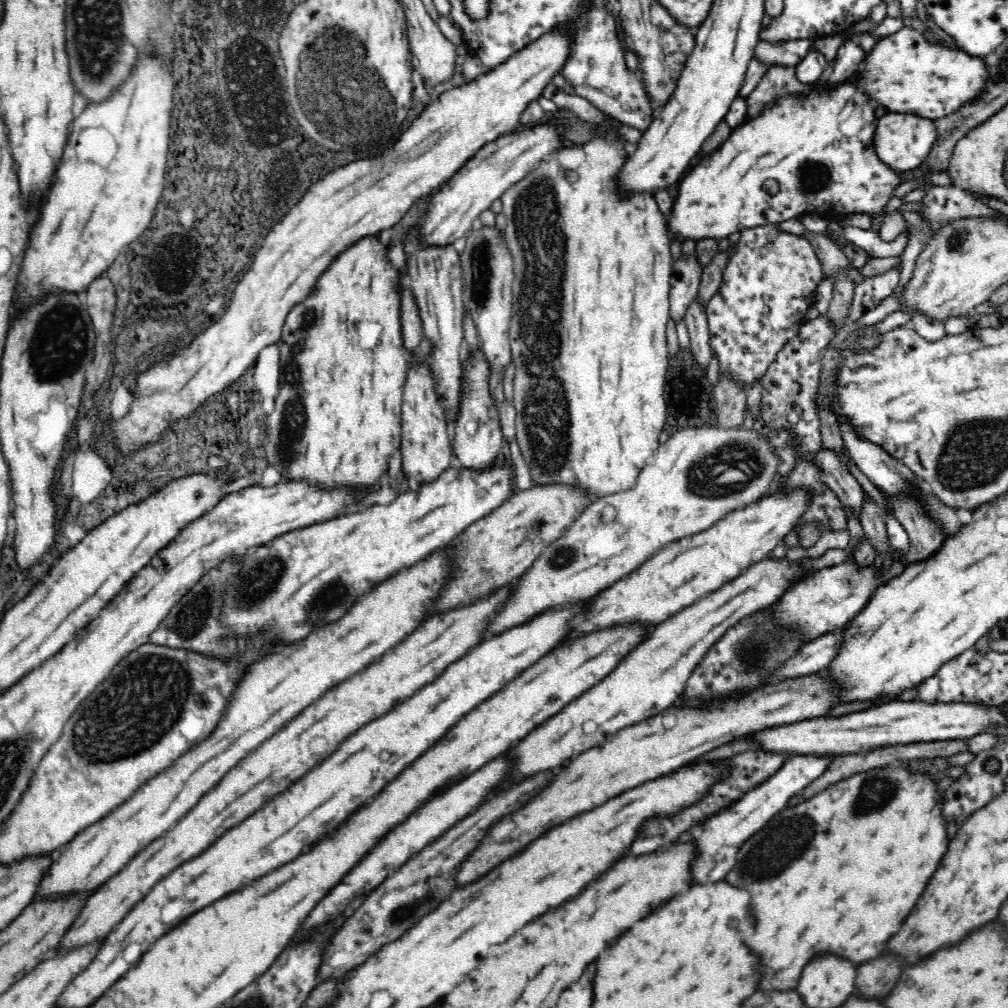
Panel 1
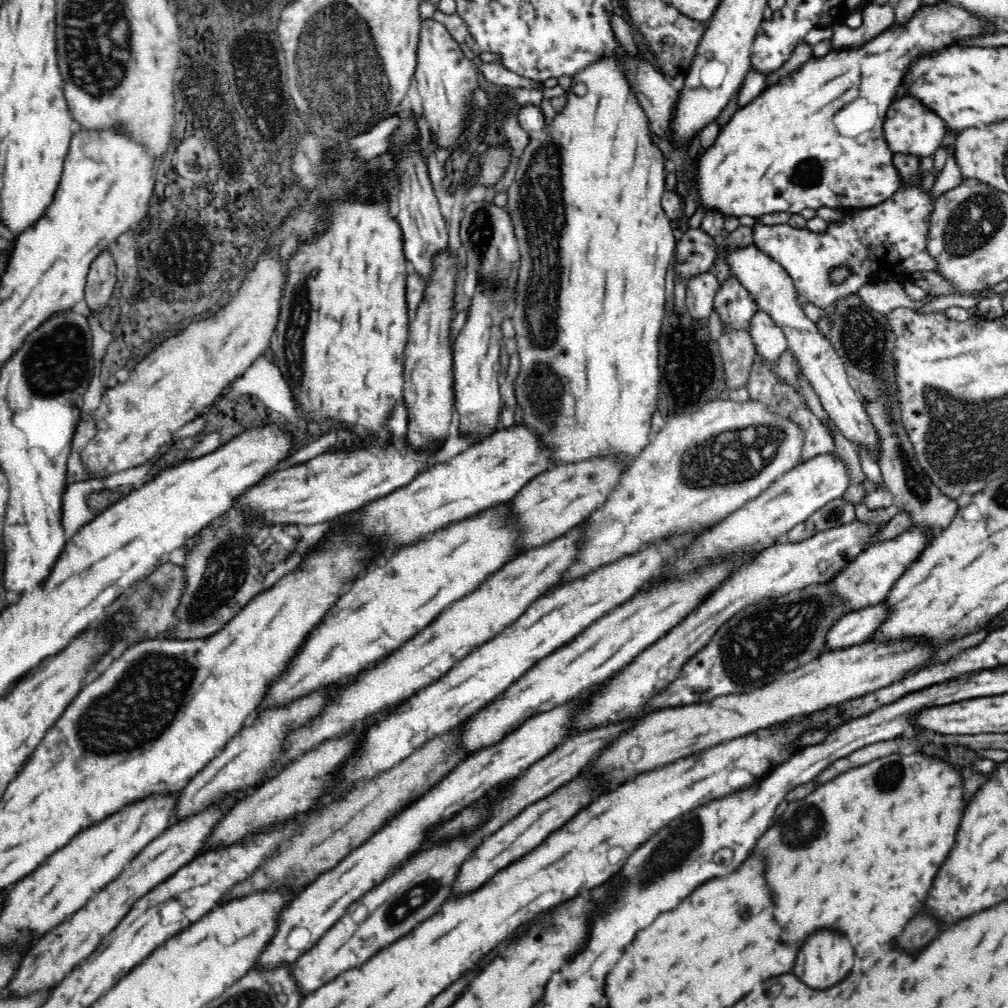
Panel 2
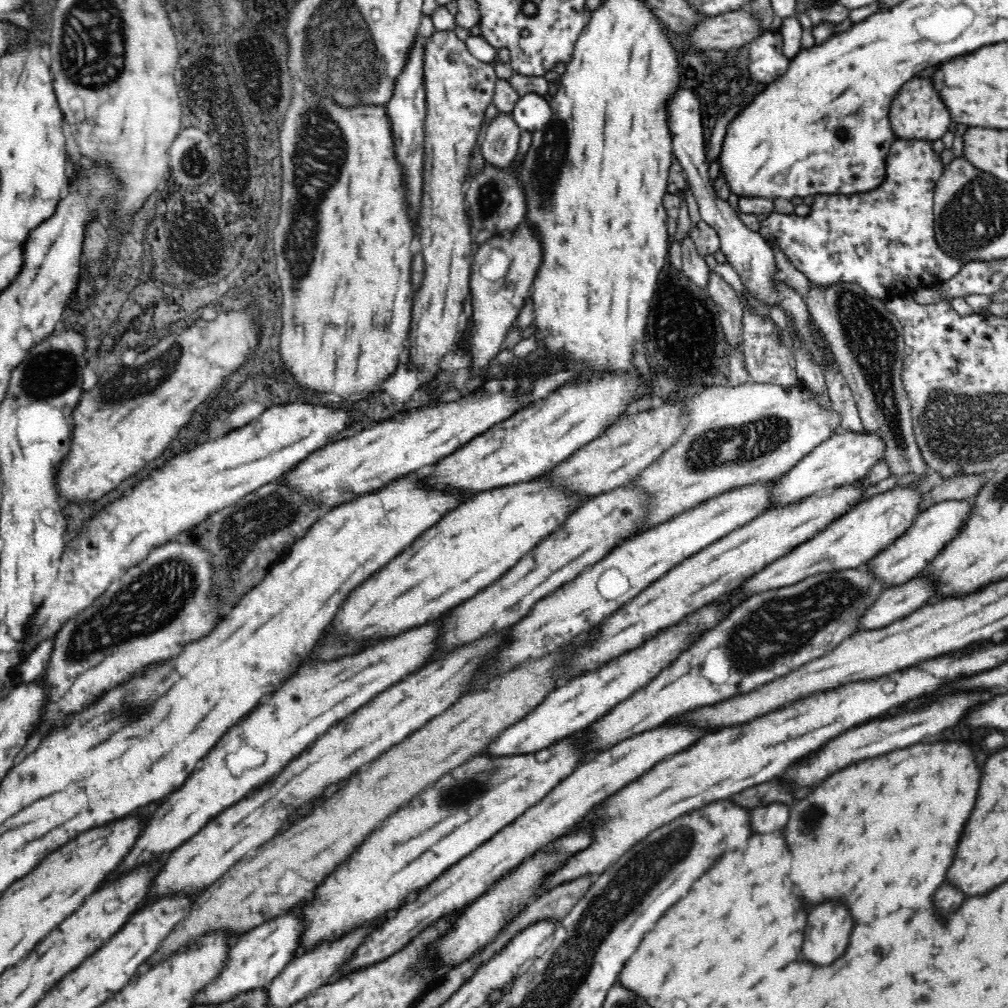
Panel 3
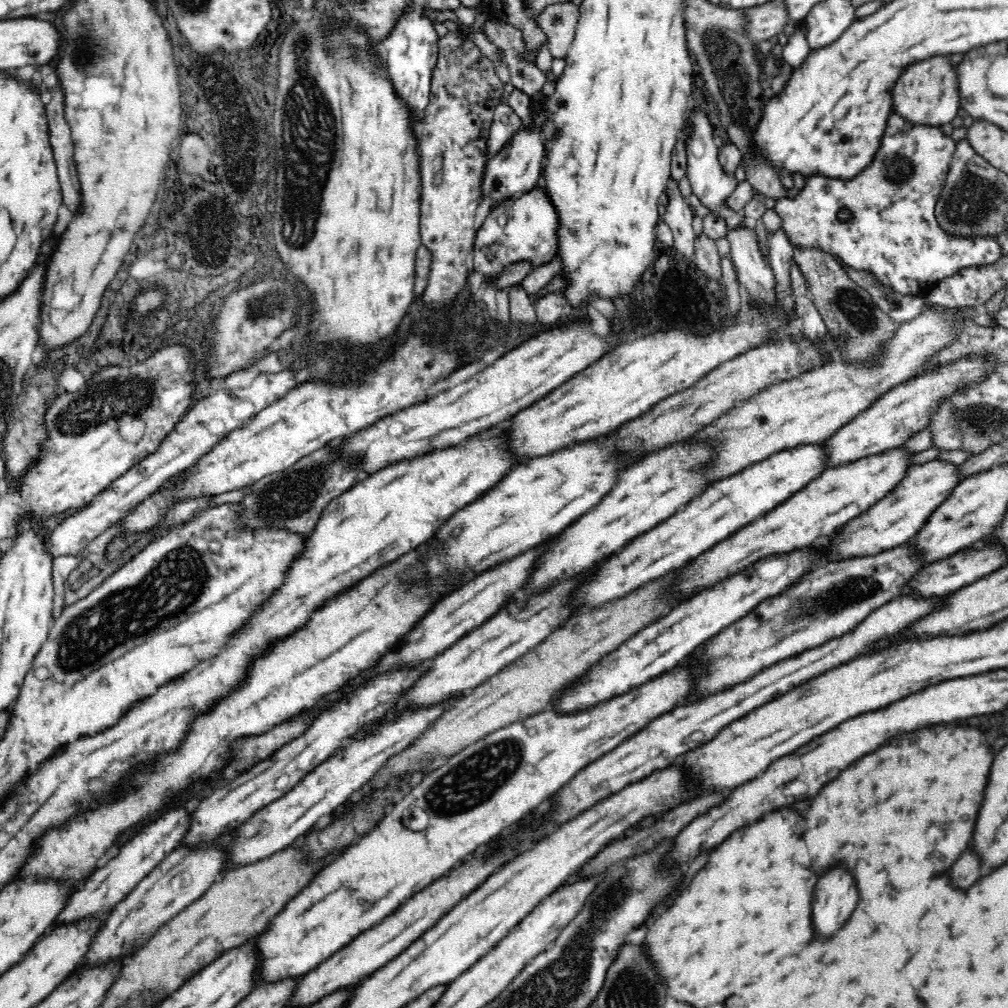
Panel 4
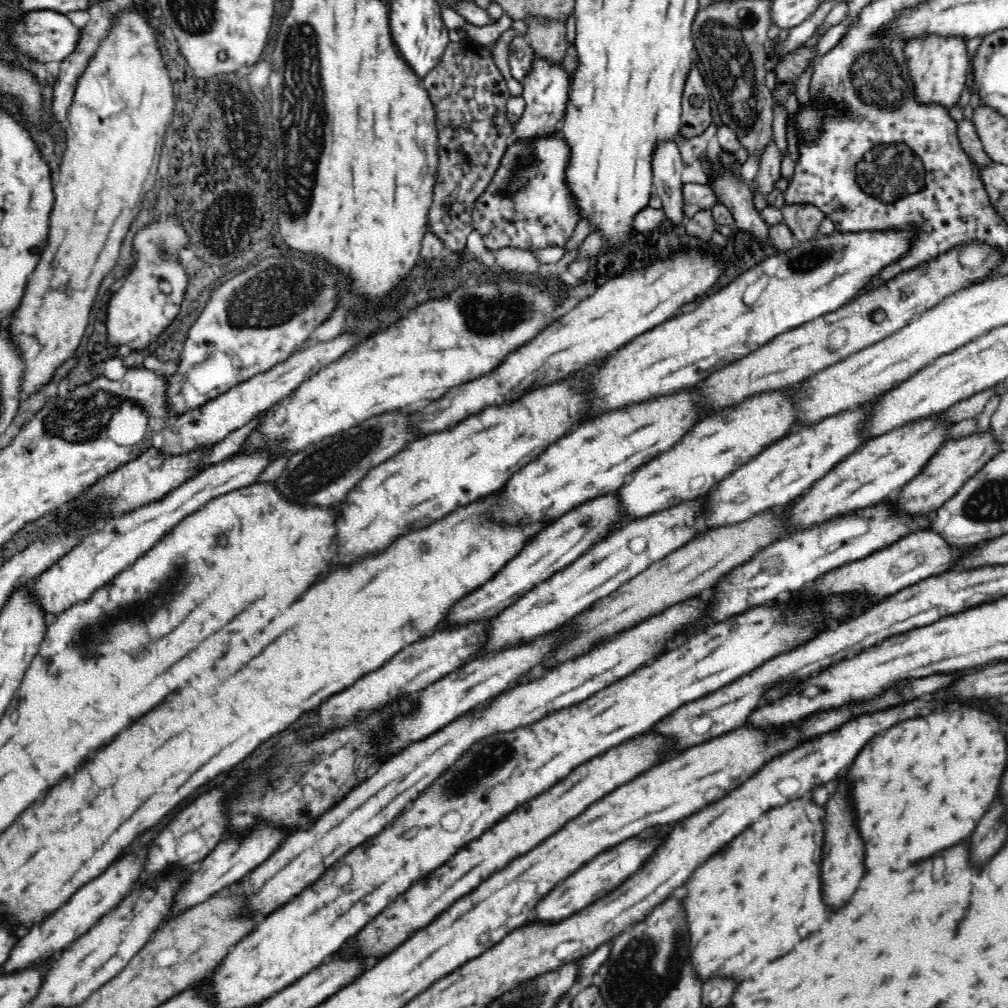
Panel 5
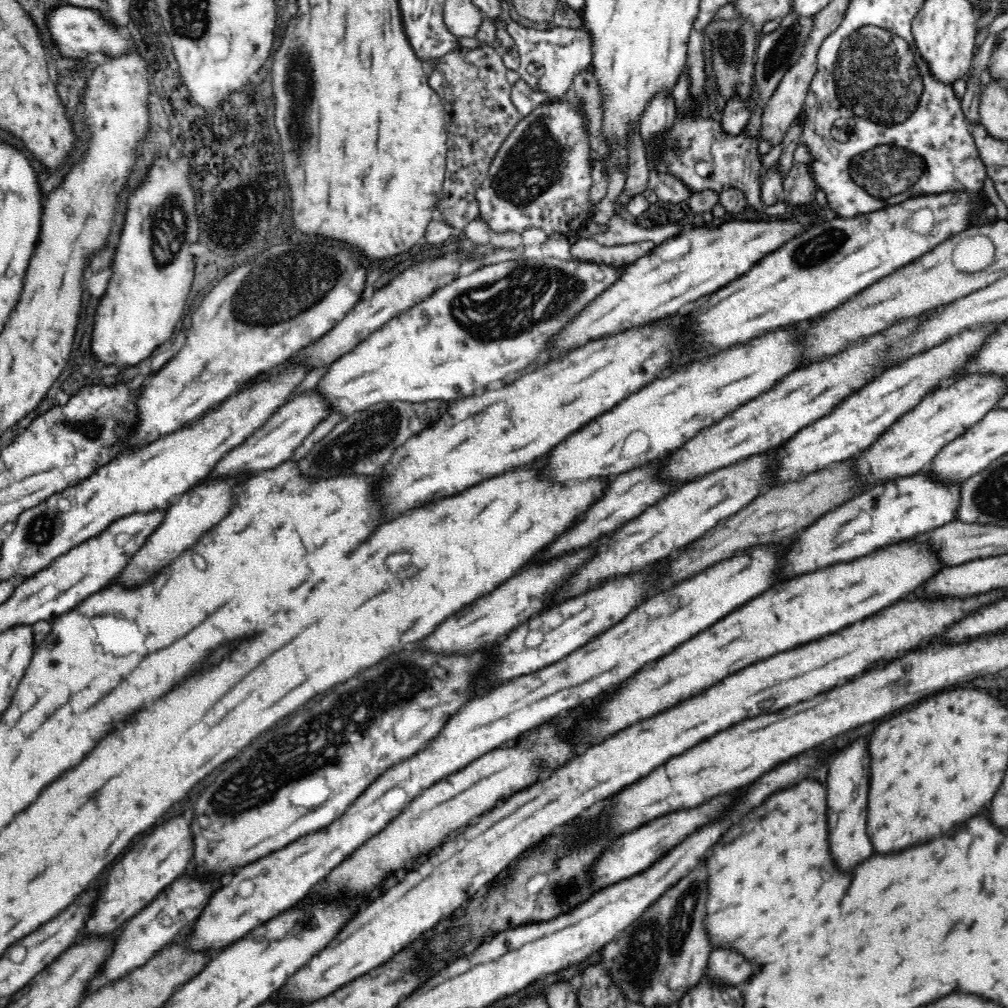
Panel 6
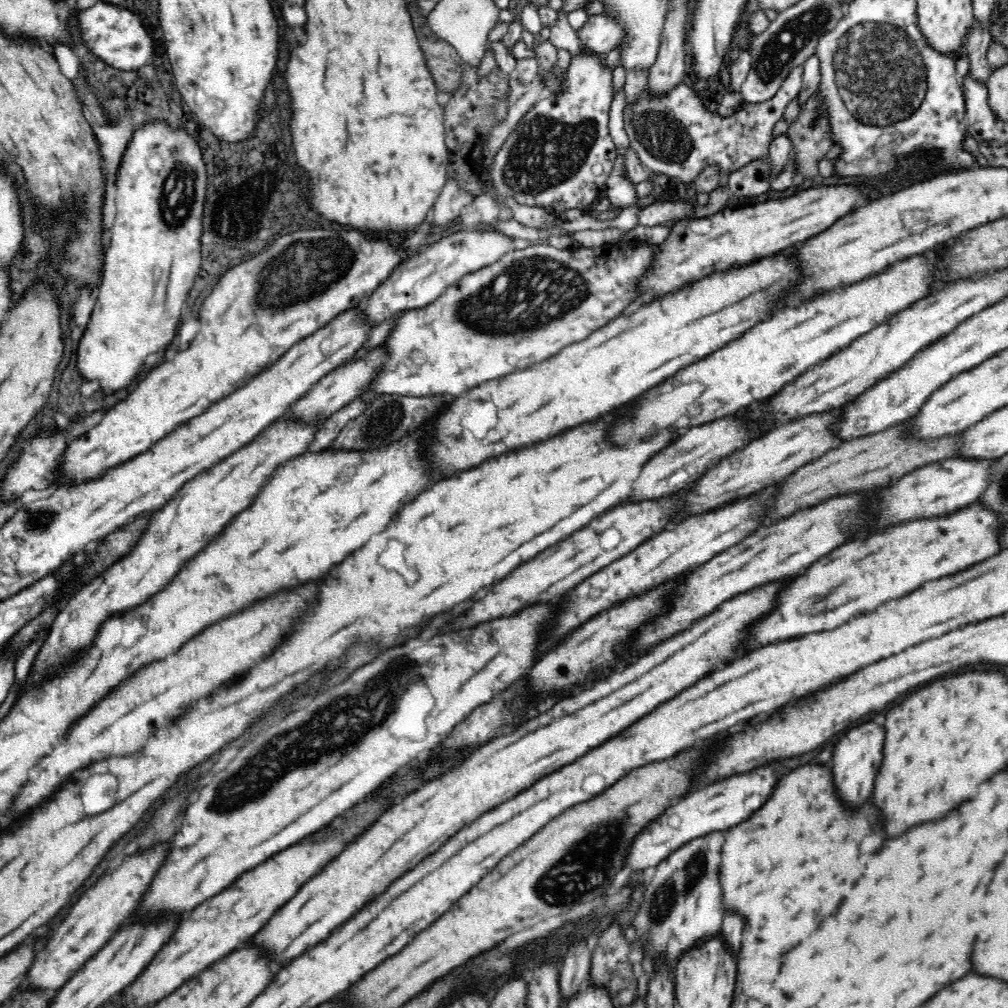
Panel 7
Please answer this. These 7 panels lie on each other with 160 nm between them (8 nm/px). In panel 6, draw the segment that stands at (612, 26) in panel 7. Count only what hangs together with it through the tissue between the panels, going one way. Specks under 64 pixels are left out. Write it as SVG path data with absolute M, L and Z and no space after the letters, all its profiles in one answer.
M482 12L482 20L491 21L496 28L504 25L504 29L514 38L520 57L516 71L532 92L542 94L541 103L561 101L570 90L574 77L582 70L586 70L592 62L592 43L584 27L581 30L559 27L554 30L535 30L520 25L515 17L488 16L485 12Z

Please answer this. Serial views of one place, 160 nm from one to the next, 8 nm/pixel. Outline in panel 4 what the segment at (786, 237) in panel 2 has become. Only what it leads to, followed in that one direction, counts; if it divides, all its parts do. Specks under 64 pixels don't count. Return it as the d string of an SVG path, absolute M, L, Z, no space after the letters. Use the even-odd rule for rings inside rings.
M890 113L887 127L882 137L881 145L879 146L878 152L874 157L872 164L866 167L856 178L850 179L849 181L832 179L828 177L822 177L822 175L814 175L808 177L805 182L805 188L798 193L795 199L788 197L781 198L775 202L773 210L776 212L780 219L782 219L782 230L785 232L788 241L793 245L793 248L799 249L818 249L819 252L826 252L829 256L832 256L837 263L842 267L841 263L850 267L854 270L863 270L869 274L872 274L875 282L887 287L895 293L901 295L924 295L929 289L931 289L938 281L943 278L952 276L959 270L972 268L974 266L988 266L994 264L1001 258L1001 249L997 240L992 238L976 238L976 240L967 240L966 238L957 238L957 236L951 236L946 231L939 227L938 221L935 217L935 206L938 200L938 194L942 192L942 186L946 184L946 175L948 174L950 160L954 154L956 143L946 137L940 128L930 127L926 125L916 125L914 123L908 123L900 115L896 113ZM841 210L848 210L850 216L846 219L840 219L838 213Z

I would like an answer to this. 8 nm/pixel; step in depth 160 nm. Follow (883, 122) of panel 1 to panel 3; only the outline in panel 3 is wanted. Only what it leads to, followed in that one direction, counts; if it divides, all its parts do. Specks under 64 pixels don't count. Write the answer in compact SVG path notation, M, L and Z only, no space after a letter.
M923 73L912 77L905 85L901 86L889 108L890 129L895 138L906 141L930 141L941 139L948 126L952 124L950 113L944 107L942 99L932 87L932 81Z

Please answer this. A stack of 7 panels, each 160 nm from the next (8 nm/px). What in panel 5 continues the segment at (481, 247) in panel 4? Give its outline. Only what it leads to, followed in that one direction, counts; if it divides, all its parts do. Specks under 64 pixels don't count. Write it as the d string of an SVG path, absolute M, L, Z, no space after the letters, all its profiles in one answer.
M559 133L509 146L496 174L471 210L473 228L488 251L518 248L532 252L566 245L580 219L574 197L564 181L568 160L570 147Z

